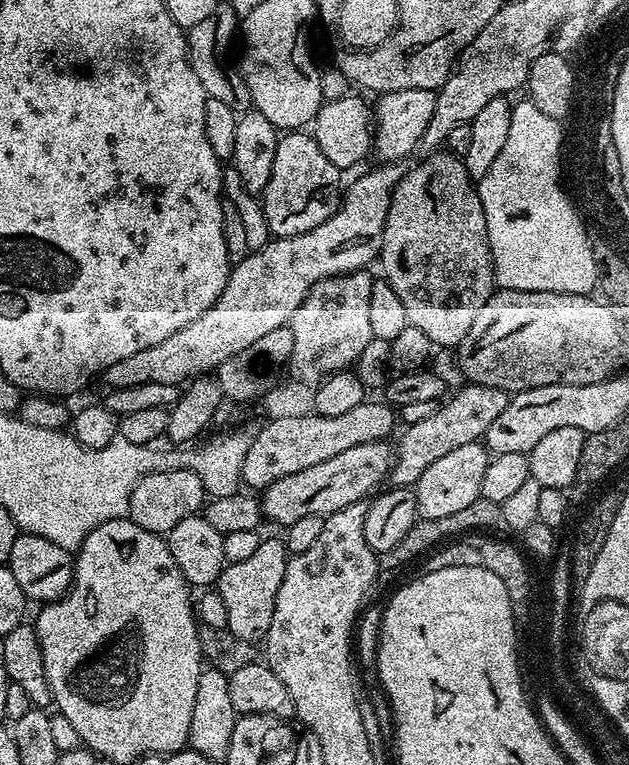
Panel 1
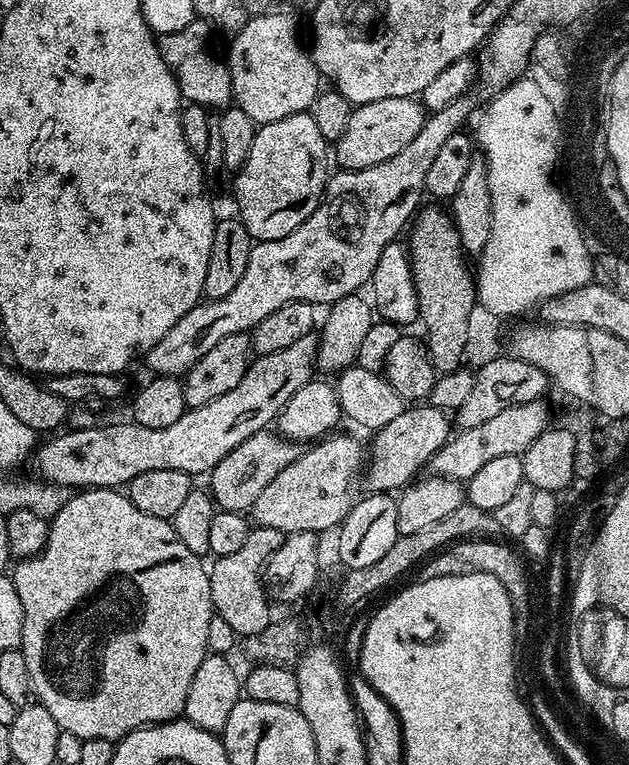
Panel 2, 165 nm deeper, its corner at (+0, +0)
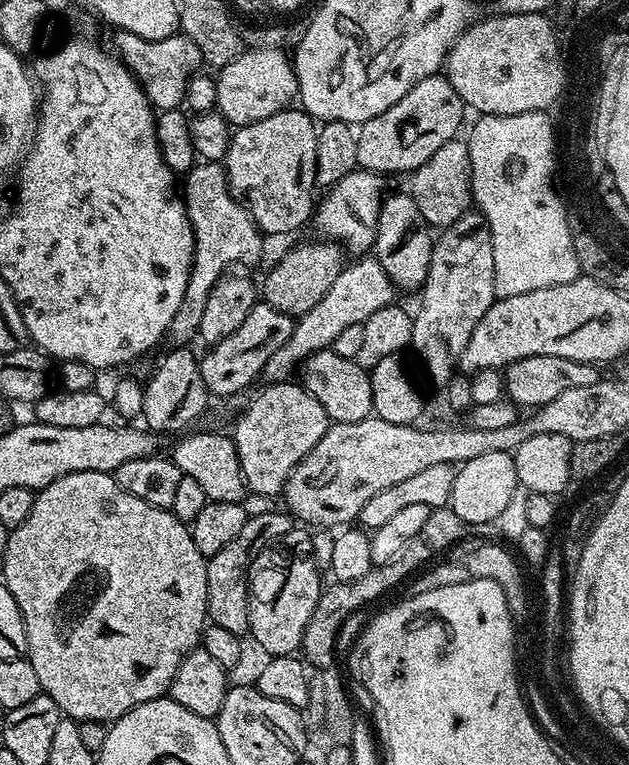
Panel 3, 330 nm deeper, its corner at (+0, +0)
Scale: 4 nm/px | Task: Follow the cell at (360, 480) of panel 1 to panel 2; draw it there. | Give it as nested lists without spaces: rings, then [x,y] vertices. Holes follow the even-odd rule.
[[[408,406],[405,407],[394,422],[386,422],[386,426],[375,429],[370,444],[370,455],[366,460],[366,471],[362,476],[369,493],[382,492],[385,494],[395,493],[417,479],[419,468],[423,469],[428,459],[444,445],[453,435],[454,420],[447,412],[431,406]]]

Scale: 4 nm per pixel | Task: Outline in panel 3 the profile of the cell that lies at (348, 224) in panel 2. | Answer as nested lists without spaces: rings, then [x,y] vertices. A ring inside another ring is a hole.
[[[357,170],[346,174],[337,184],[331,185],[324,196],[324,201],[317,203],[314,208],[314,225],[317,233],[322,234],[323,239],[331,240],[340,245],[345,253],[360,258],[373,251],[376,242],[376,227],[378,226],[378,214],[380,213],[380,202],[384,199],[386,192],[384,188],[385,177],[374,172]]]

